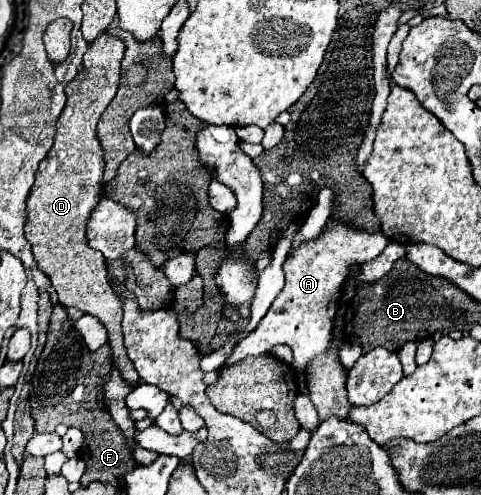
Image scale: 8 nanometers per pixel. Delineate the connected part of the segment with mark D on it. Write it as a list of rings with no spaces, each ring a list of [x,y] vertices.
[[[102,31],[88,47],[82,59],[82,69],[66,85],[66,107],[58,117],[58,131],[48,155],[40,161],[32,193],[26,199],[28,219],[24,225],[26,239],[32,245],[38,269],[46,273],[64,307],[76,307],[82,313],[94,315],[108,331],[112,361],[132,387],[140,385],[140,377],[126,355],[122,341],[122,301],[114,295],[104,265],[104,255],[88,247],[86,219],[102,197],[104,159],[96,137],[96,125],[114,99],[120,83],[120,63],[124,59],[124,41]]]

